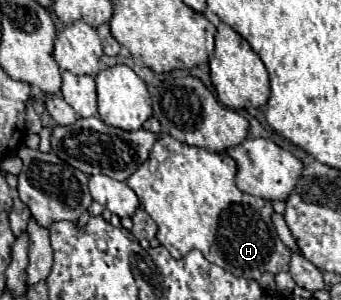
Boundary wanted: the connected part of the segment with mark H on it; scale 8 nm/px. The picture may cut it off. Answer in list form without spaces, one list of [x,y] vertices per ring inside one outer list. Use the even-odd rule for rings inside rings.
[[[161,132],[159,140],[151,150],[151,156],[135,170],[135,174],[129,176],[127,184],[139,196],[143,210],[157,222],[159,226],[157,240],[161,242],[161,246],[165,246],[171,252],[173,258],[183,258],[187,252],[197,248],[203,252],[207,260],[221,266],[223,270],[253,280],[259,280],[263,272],[277,274],[289,270],[291,250],[283,246],[283,242],[275,232],[275,226],[271,222],[271,214],[273,214],[271,202],[241,192],[235,186],[235,174],[237,174],[237,164],[229,156],[209,152],[197,146],[187,146]]]

